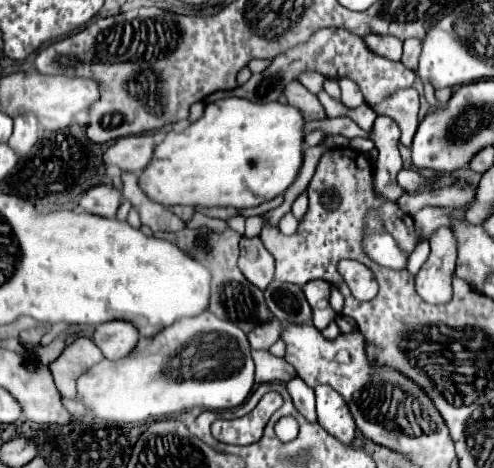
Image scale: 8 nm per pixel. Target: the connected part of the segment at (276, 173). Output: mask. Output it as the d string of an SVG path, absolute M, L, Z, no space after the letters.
M227 97L205 107L199 121L183 131L169 131L161 143L155 145L151 163L139 175L141 191L155 203L171 205L201 205L201 207L257 207L281 195L297 177L303 163L303 117L283 103L251 103L239 97Z

